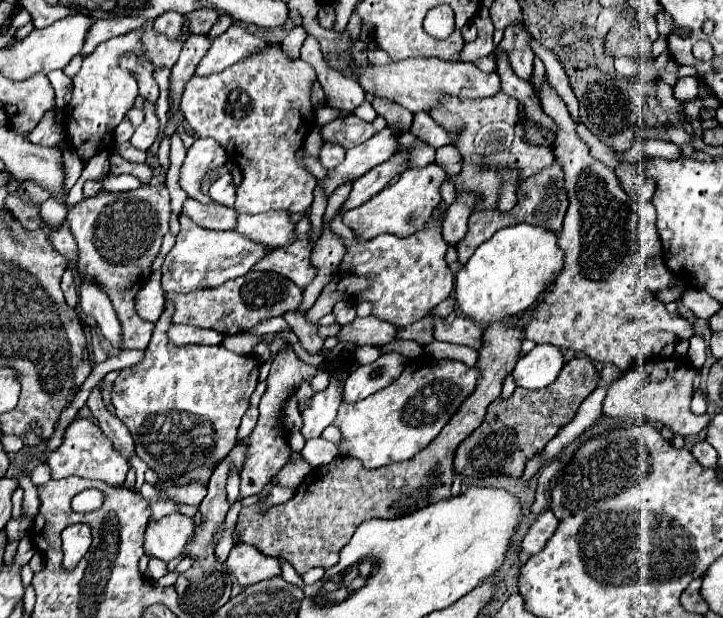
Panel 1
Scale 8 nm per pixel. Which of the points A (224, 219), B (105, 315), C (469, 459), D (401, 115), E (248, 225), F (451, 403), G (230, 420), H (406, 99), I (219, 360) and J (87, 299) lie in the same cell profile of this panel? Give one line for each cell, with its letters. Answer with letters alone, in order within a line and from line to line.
A
B J
C
D
E
F
G I
H

